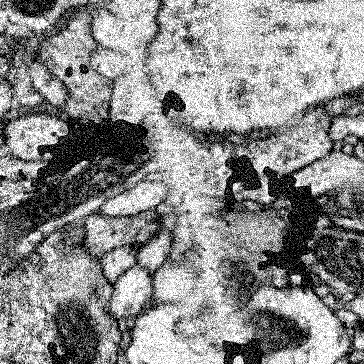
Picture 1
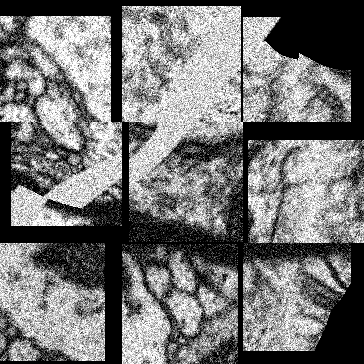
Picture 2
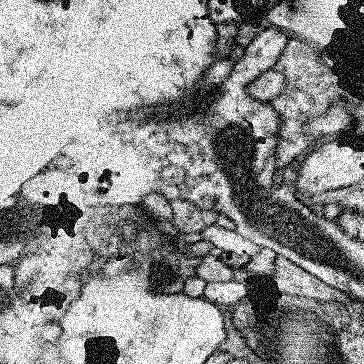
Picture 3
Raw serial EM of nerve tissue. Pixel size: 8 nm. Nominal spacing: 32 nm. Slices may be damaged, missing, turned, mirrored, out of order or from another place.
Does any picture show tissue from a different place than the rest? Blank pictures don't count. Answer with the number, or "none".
none

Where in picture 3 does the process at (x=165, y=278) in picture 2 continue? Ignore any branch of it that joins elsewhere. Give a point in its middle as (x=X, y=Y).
(x=194, y=286)

